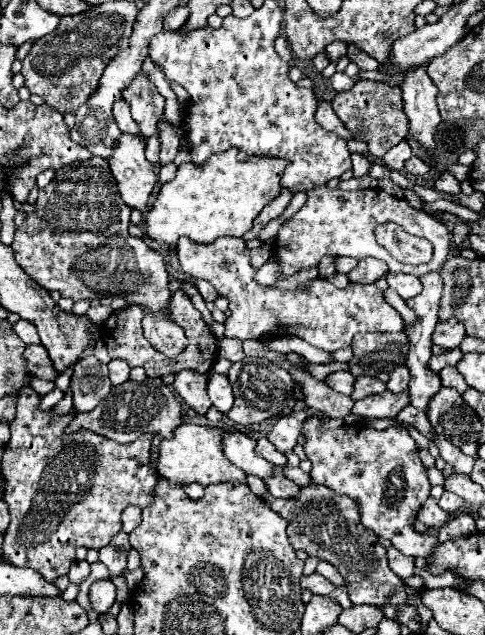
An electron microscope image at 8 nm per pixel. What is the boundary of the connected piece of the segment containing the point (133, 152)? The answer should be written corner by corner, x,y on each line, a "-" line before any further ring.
122,133
114,155
108,159
120,197
132,209
146,211
148,197
156,185
154,165
146,159
146,141
140,135

